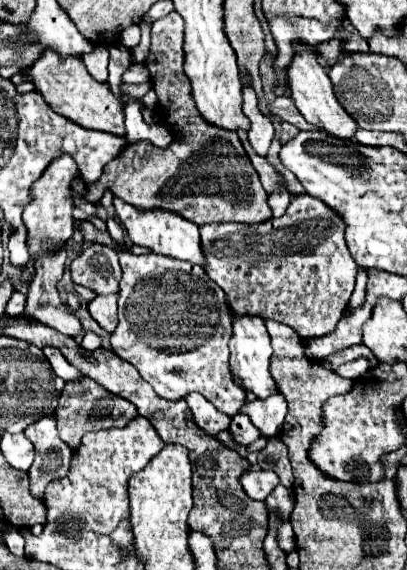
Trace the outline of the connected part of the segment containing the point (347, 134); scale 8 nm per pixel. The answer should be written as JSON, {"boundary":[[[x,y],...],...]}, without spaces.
{"boundary":[[[302,53],[302,57],[294,57],[294,65],[290,65],[290,97],[294,99],[302,117],[308,123],[316,125],[320,131],[324,131],[336,139],[342,139],[342,141],[354,139],[354,133],[358,131],[358,123],[338,103],[338,99],[332,91],[330,77],[316,61],[316,53]]]}

